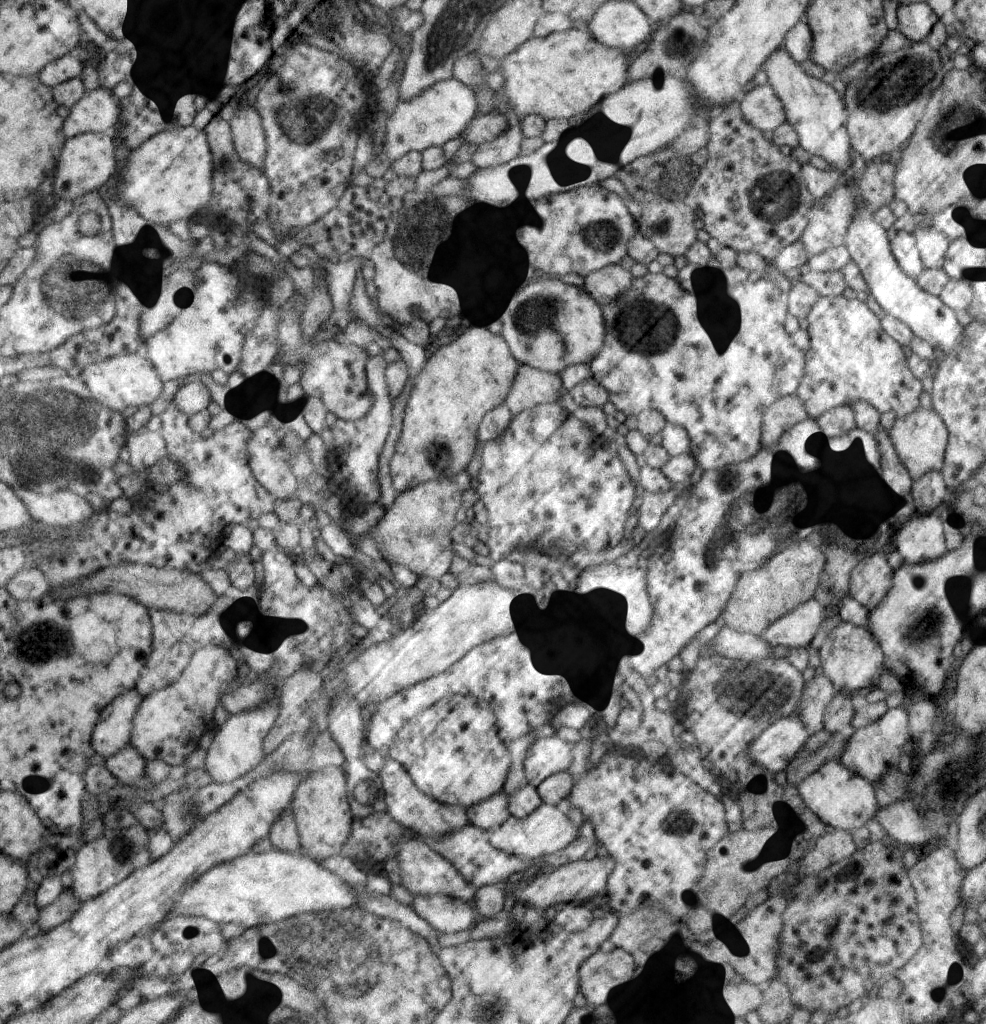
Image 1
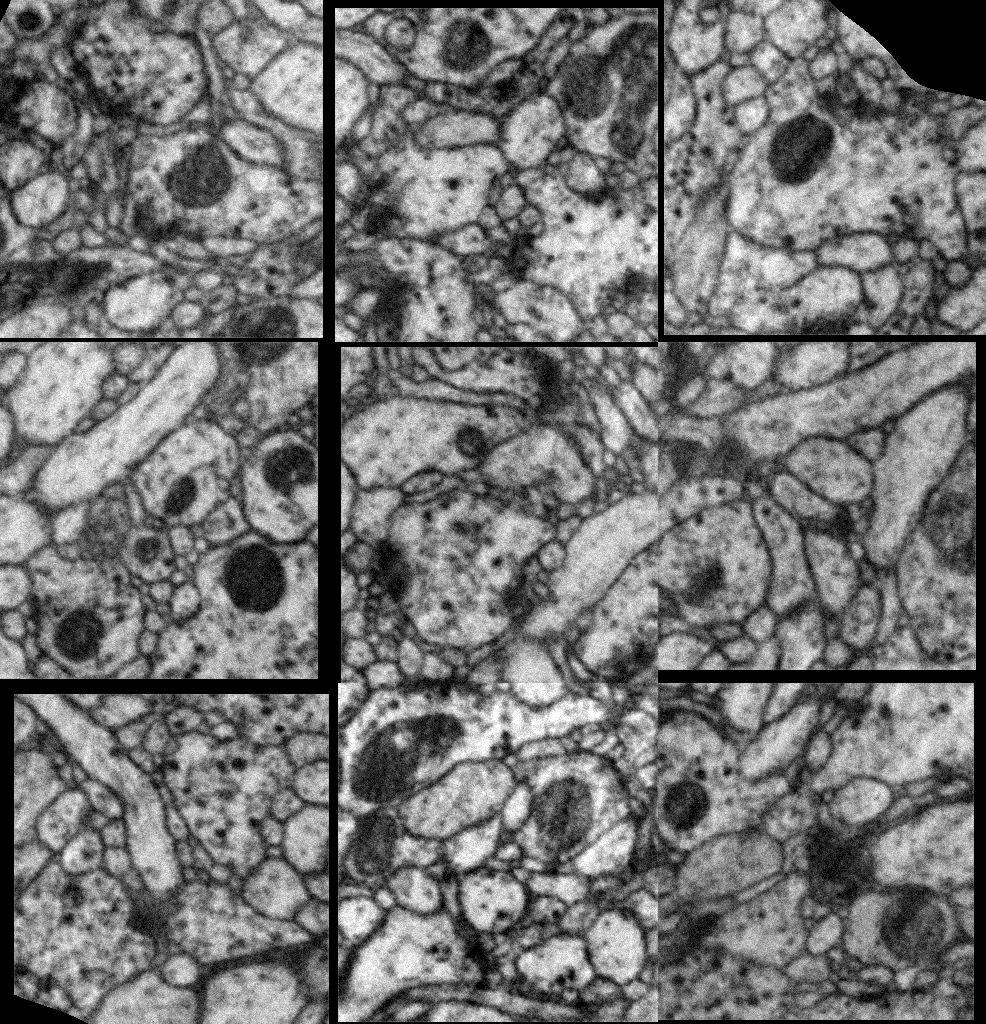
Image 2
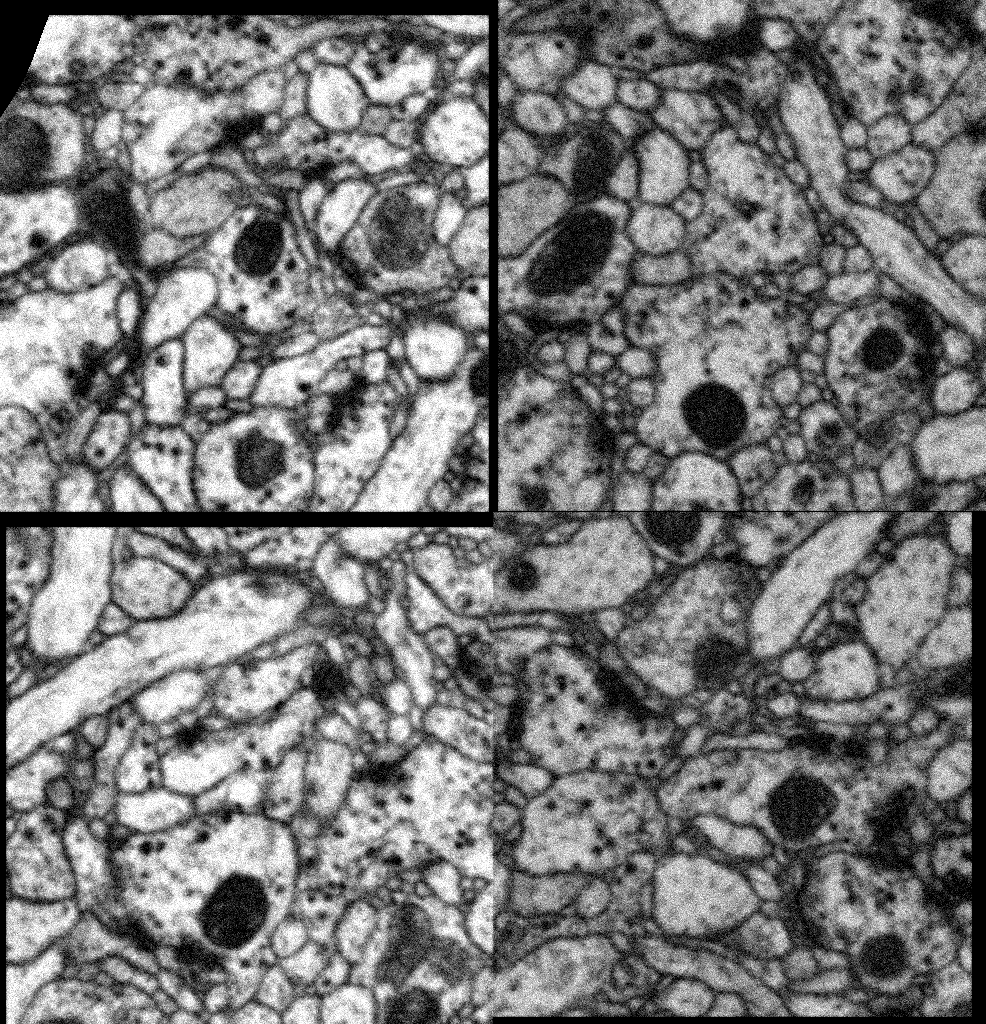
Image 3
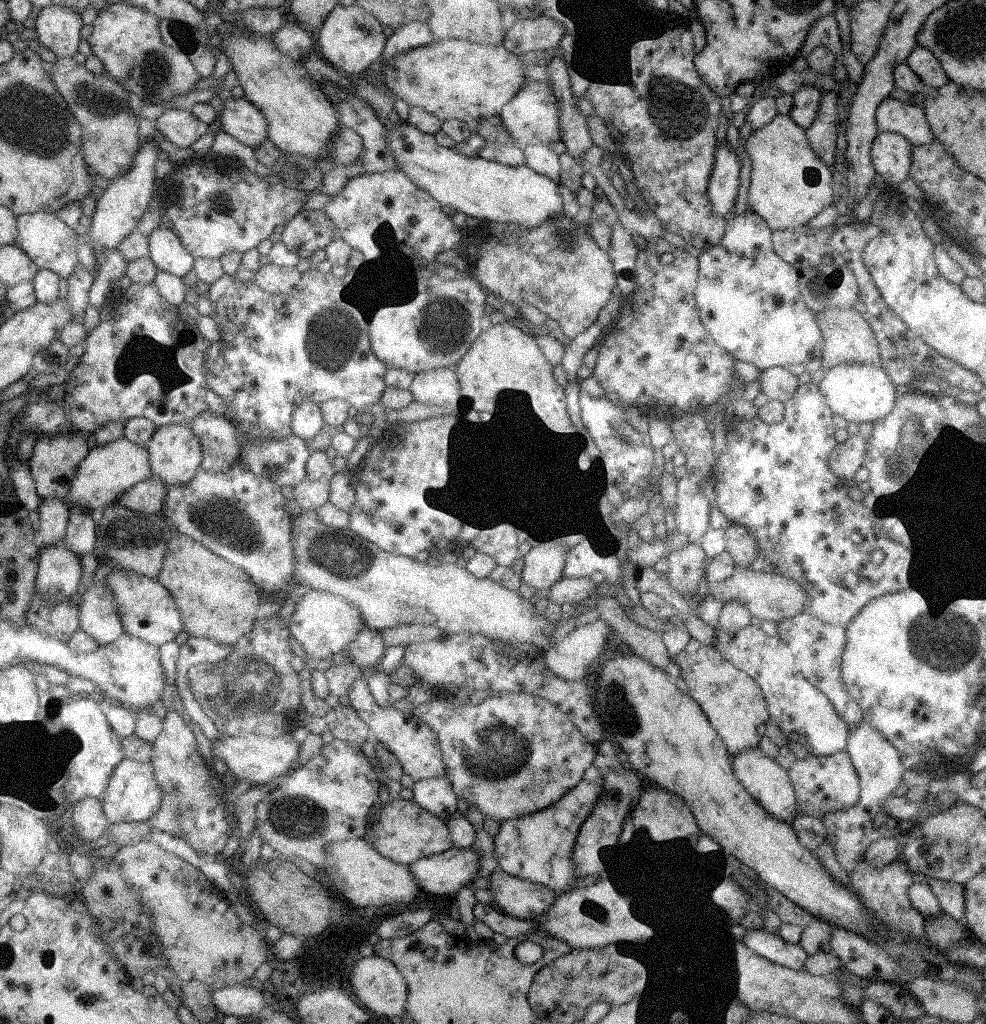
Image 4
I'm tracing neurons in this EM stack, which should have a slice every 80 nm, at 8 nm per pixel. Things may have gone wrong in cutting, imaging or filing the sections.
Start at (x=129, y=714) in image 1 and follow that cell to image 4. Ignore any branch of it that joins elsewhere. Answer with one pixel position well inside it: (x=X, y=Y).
(x=878, y=764)

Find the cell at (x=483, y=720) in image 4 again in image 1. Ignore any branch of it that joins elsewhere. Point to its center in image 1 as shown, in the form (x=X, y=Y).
(x=451, y=751)

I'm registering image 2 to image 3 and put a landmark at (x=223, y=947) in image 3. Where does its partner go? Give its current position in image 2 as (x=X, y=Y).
(x=814, y=114)

